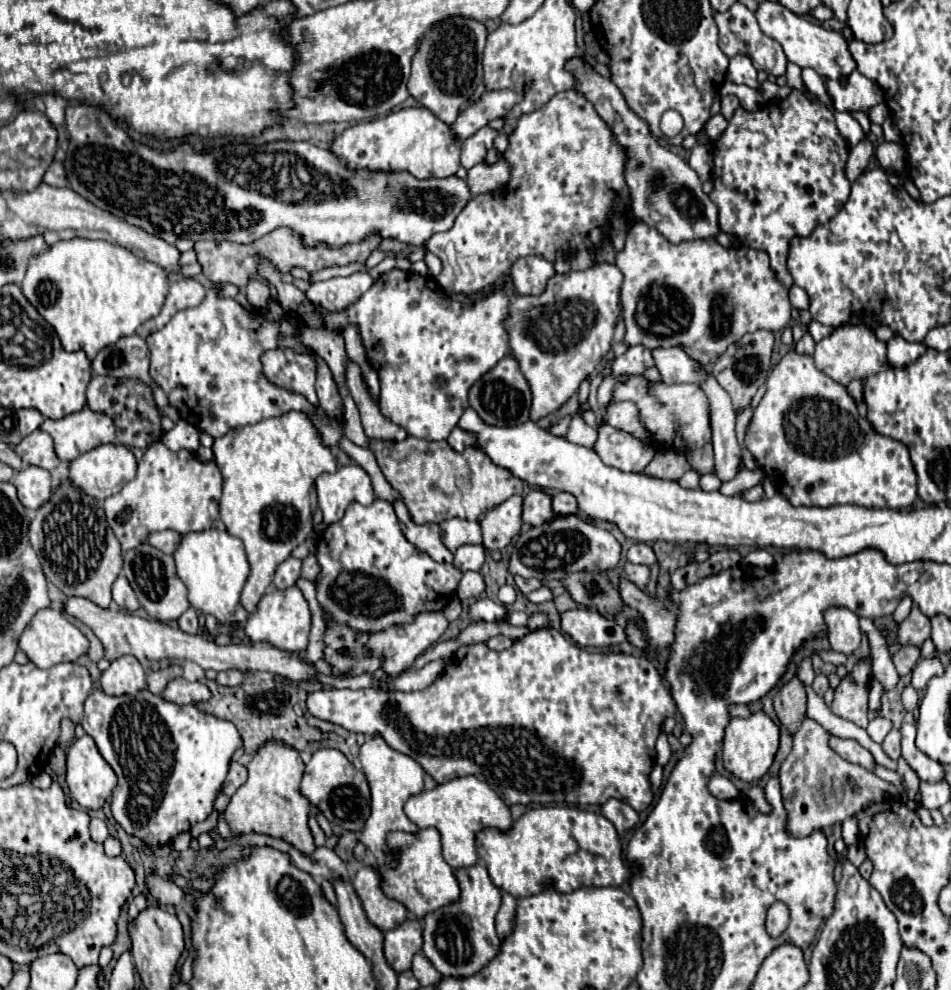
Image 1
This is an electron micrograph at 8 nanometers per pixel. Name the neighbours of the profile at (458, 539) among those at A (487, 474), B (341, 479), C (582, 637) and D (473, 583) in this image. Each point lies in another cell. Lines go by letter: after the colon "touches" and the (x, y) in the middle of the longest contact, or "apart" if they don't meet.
A: touches (460, 518)
B: apart
C: apart
D: apart

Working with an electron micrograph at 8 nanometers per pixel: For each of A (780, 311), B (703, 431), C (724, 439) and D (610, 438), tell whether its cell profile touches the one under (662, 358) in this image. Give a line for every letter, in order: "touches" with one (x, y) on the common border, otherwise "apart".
A: touches (683, 351)
B: touches (678, 384)
C: touches (703, 373)
D: apart

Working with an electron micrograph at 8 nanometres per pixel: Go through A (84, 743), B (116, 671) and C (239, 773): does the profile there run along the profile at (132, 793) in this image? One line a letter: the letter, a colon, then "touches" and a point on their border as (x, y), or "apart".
A: touches (105, 761)
B: touches (119, 695)
C: touches (226, 775)

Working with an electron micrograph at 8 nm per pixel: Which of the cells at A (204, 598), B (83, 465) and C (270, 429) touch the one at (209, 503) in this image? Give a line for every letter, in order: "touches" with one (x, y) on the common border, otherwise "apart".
A: touches (202, 529)
B: touches (125, 484)
C: touches (221, 493)

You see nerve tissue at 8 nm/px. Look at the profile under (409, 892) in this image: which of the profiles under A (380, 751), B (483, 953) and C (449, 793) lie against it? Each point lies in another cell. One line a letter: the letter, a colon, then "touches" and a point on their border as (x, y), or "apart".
A: touches (396, 849)
B: touches (450, 903)
C: touches (441, 845)

